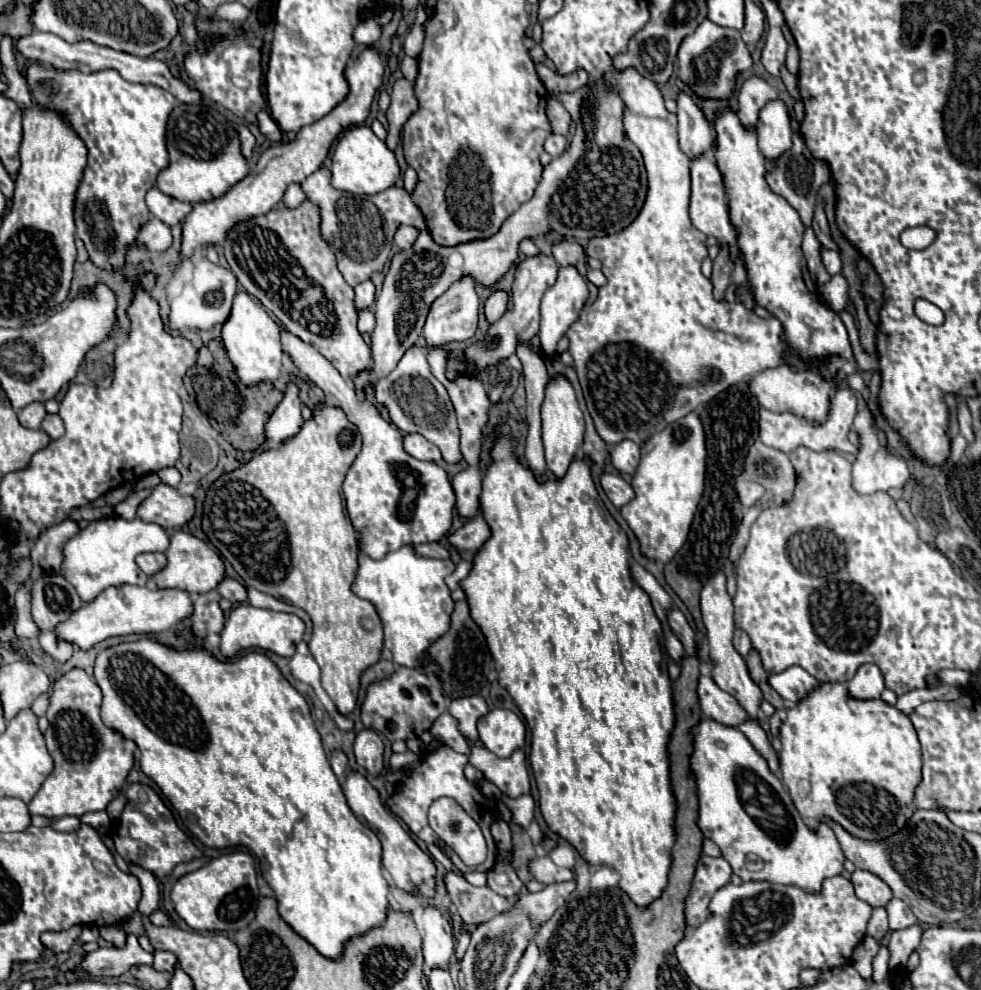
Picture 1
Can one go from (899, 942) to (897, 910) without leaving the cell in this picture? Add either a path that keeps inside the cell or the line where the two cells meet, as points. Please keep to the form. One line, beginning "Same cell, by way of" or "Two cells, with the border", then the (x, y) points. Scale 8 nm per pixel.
Two cells, with the border (891, 931), (903, 930), (906, 928), (910, 928), (910, 926), (915, 926), (917, 923), (919, 923)

